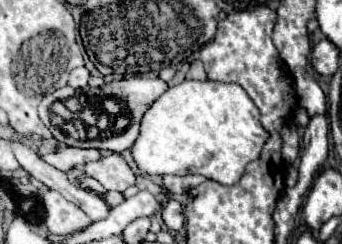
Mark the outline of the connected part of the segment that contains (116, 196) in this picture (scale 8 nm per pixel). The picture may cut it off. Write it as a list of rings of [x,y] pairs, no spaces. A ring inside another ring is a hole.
[[[88,191],[88,193],[96,193],[96,195],[100,195],[110,207],[116,207],[116,205],[120,205],[122,201],[124,201],[124,195],[120,193],[120,191],[106,191],[106,193],[98,193],[98,191]]]

